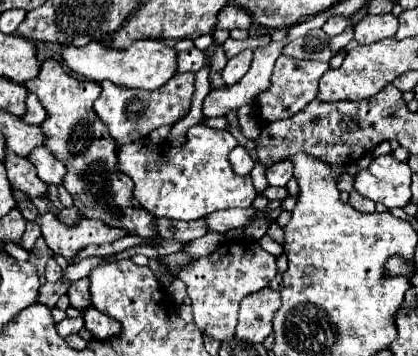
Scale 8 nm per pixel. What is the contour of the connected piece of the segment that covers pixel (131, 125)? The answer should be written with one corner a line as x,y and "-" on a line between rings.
193,72
177,74
155,92
127,90
127,88
115,86
113,82
101,82
103,90
101,90
101,96
95,100
93,108
97,116
107,124
117,144
131,142
141,134
149,134
151,130
163,124
175,124
177,120
181,120
189,112
189,104
193,96
193,80
195,80

